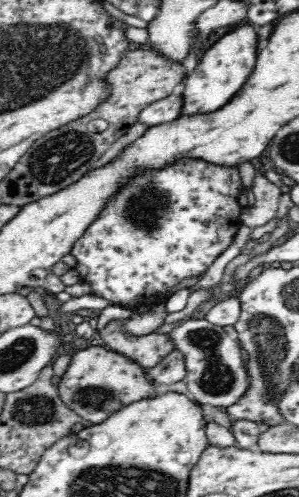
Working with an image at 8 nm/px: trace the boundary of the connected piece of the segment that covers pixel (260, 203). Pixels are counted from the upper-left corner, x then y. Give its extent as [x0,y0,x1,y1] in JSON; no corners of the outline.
[240,171,282,229]

